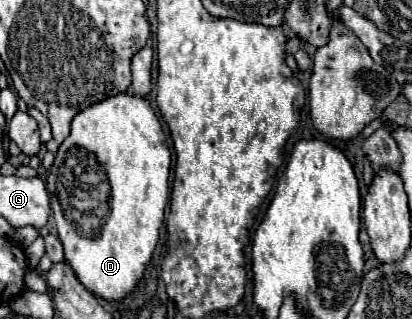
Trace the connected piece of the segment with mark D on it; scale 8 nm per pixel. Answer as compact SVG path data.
M116 93L86 107L72 119L72 131L58 147L56 159L48 173L46 189L50 193L50 207L58 227L58 237L64 245L66 261L78 281L94 295L118 301L140 281L154 253L160 225L164 221L170 161L172 155L164 129L152 105L144 97L134 93Z

